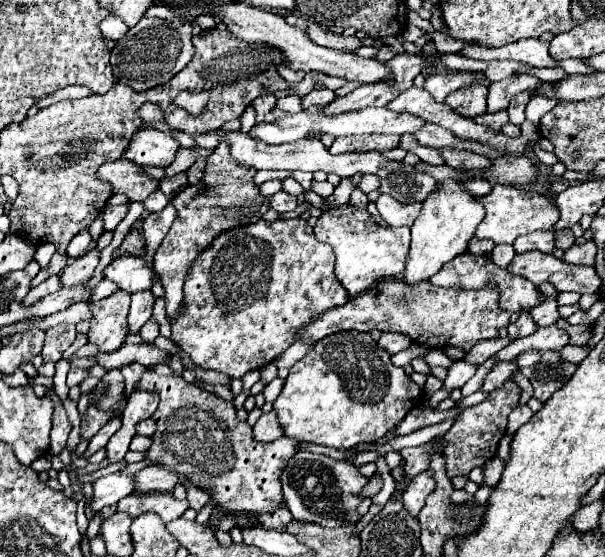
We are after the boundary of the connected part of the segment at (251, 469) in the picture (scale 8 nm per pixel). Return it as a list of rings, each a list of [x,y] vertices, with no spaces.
[[[147,370],[141,382],[137,384],[137,388],[153,390],[161,394],[161,402],[153,414],[157,422],[157,432],[153,434],[153,446],[147,450],[149,460],[157,458],[159,464],[179,472],[183,478],[189,478],[193,484],[205,488],[221,508],[231,512],[241,510],[251,514],[265,514],[277,510],[285,502],[281,492],[281,472],[285,470],[289,456],[293,456],[299,450],[297,440],[282,436],[271,443],[255,442],[251,434],[251,426],[237,418],[233,402],[227,402],[205,388],[189,384],[181,376],[159,376]]]

